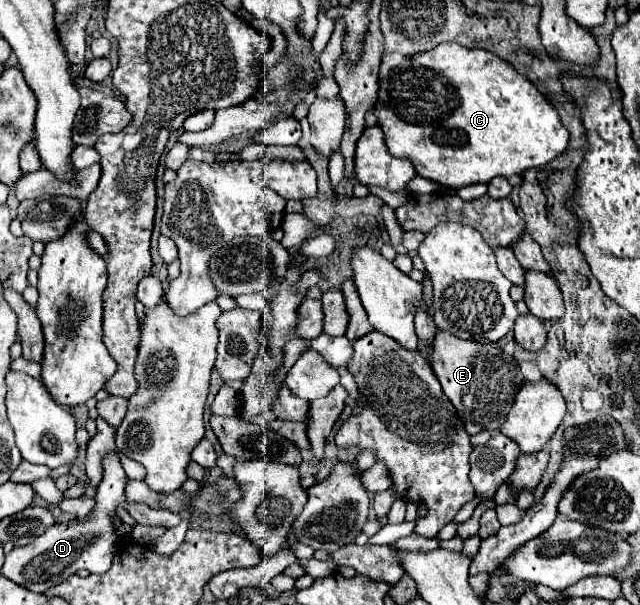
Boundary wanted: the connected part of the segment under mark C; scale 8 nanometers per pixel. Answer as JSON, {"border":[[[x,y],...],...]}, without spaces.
{"border":[[[439,43],[437,47],[425,51],[425,53],[419,53],[419,55],[413,55],[409,59],[409,67],[403,67],[403,69],[397,69],[397,71],[391,71],[389,77],[385,77],[381,83],[379,83],[379,99],[377,99],[377,105],[375,105],[375,117],[377,117],[377,123],[379,127],[383,129],[385,133],[385,145],[387,145],[387,151],[393,155],[393,157],[399,157],[399,159],[407,159],[413,163],[417,175],[421,177],[427,177],[443,187],[451,187],[451,189],[461,189],[461,187],[467,187],[467,185],[475,185],[475,183],[489,183],[493,177],[497,175],[503,175],[503,177],[509,177],[509,175],[521,175],[525,169],[531,169],[531,167],[541,167],[545,163],[549,163],[555,155],[559,155],[561,151],[565,151],[567,147],[567,141],[569,141],[569,133],[567,129],[563,127],[555,107],[547,101],[547,97],[543,97],[537,87],[533,83],[529,83],[523,75],[519,75],[507,61],[499,59],[497,55],[493,53],[487,53],[483,49],[467,49],[467,47],[461,47],[457,43]]]}

